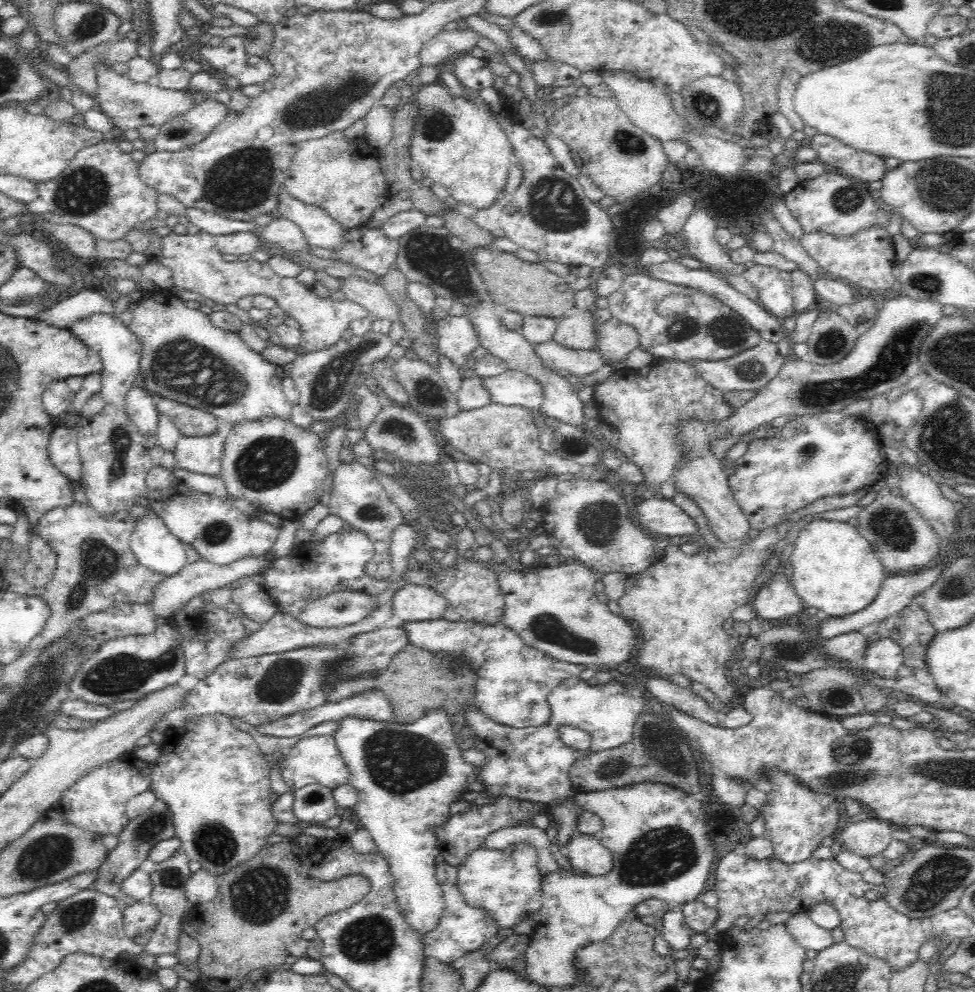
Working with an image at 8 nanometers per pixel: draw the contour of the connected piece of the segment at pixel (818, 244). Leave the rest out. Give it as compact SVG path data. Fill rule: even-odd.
M870 225L848 233L834 235L818 230L805 232L798 237L803 249L822 267L822 272L830 279L846 283L857 293L882 292L894 286L892 268L896 265L896 249L893 238L884 225Z

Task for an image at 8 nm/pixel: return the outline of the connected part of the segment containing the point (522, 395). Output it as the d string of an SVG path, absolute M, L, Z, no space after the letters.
M506 369L502 374L481 378L490 401L502 406L524 406L537 413L544 400L540 385L527 374Z

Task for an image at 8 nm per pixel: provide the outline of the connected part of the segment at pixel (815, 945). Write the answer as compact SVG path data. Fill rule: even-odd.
M808 913L792 915L786 921L785 929L790 938L794 939L804 951L813 950L818 953L833 945L832 934L812 923Z

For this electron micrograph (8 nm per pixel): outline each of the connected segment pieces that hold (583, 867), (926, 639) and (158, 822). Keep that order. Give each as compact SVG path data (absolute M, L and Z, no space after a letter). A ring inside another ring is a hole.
M574 834L563 850L576 874L602 877L613 870L612 853L597 836Z
M914 602L902 612L886 617L876 634L895 640L903 650L903 665L912 670L927 668L926 652L939 632L932 626L926 611Z
M157 798L157 801L152 805L152 808L149 808L135 820L129 820L129 823L122 831L122 834L118 836L118 846L116 846L116 850L109 852L104 864L98 868L98 881L91 889L98 890L103 894L108 894L110 897L113 897L117 900L118 904L121 904L122 908L129 908L130 906L137 904L132 898L120 893L120 886L122 885L122 882L136 870L136 867L139 867L140 863L146 859L146 855L148 854L147 849L161 840L176 837L176 829L174 829L172 818L172 811L166 804L166 801Z

